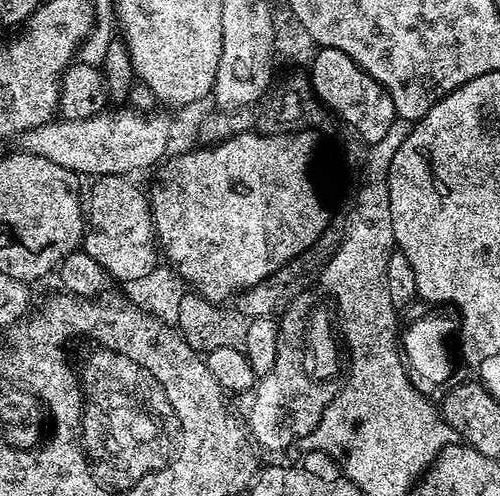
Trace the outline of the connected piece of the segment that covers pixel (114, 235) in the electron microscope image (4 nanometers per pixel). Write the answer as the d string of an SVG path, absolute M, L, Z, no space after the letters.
M100 175L88 187L88 226L84 249L92 261L100 261L111 280L126 284L147 276L160 263L160 248L154 234L151 200L124 175Z

